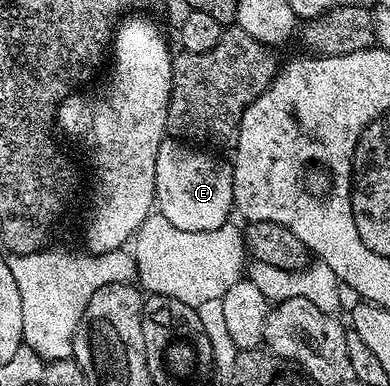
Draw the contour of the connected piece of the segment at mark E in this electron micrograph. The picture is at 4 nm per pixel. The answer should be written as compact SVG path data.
M164 138L156 147L151 168L155 211L184 231L210 231L222 227L228 220L228 211L234 208L231 163L227 159L211 160L200 152L203 151L193 150L172 138Z

